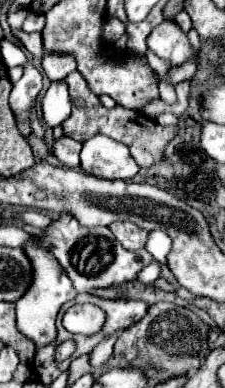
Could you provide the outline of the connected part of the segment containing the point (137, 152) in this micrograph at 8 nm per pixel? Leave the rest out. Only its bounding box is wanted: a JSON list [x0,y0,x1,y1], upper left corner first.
[61,71,175,167]

